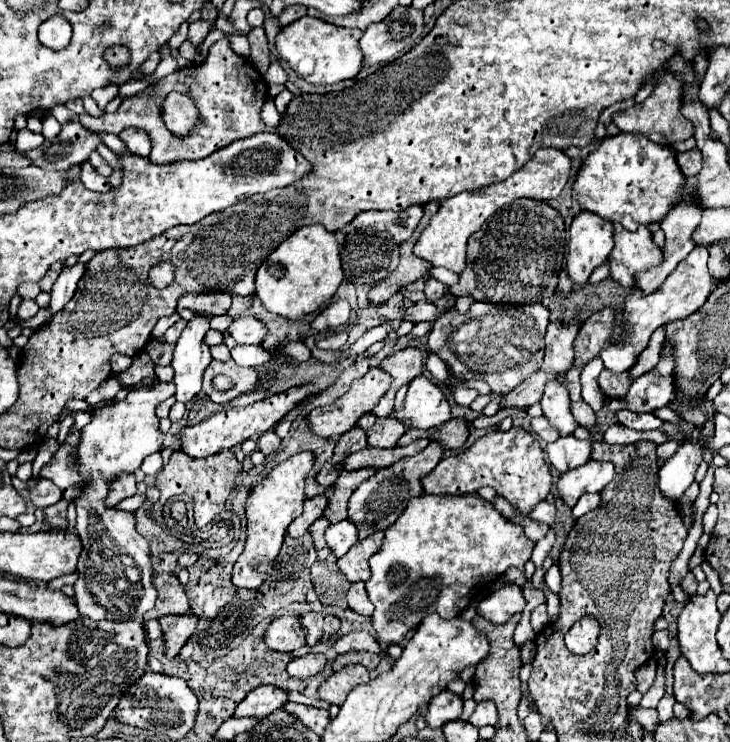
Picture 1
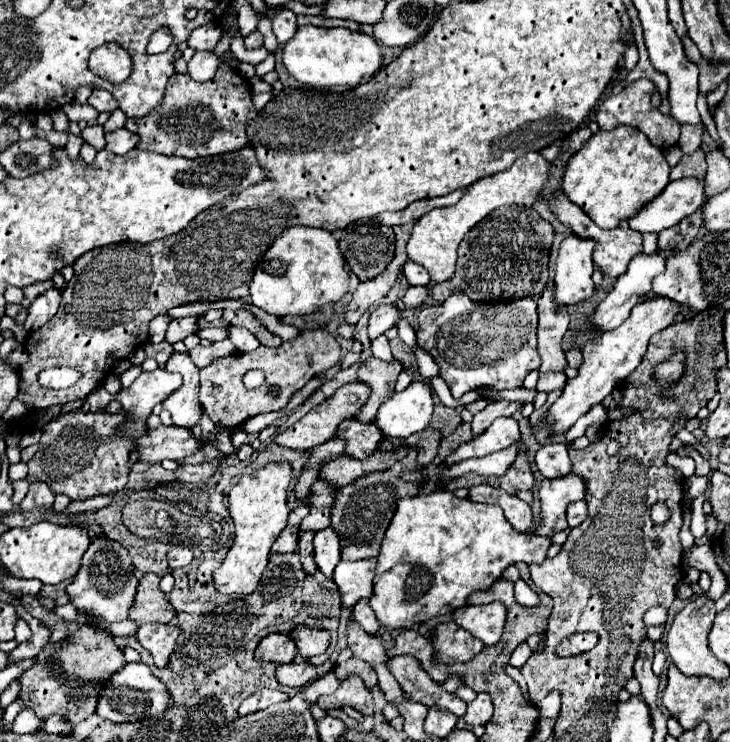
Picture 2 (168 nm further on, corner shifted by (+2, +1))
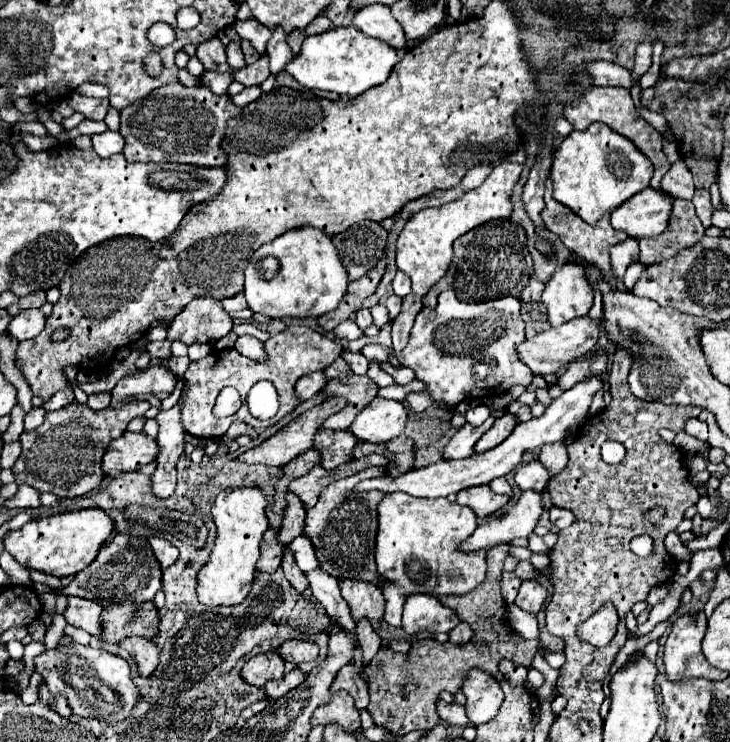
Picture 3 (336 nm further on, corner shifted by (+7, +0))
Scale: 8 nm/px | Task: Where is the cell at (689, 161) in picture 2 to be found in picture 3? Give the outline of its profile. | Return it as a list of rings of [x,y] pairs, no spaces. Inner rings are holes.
[[[678,159],[670,171],[664,175],[660,187],[670,193],[672,197],[680,197],[680,199],[692,199],[694,195],[694,181],[692,181],[692,173],[688,171],[688,165],[684,165],[684,159]]]

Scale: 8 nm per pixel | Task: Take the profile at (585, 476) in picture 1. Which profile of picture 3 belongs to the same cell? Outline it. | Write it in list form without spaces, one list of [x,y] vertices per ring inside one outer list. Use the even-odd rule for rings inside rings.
[[[528,489],[504,517],[478,525],[478,529],[460,545],[460,549],[462,551],[490,549],[498,543],[508,543],[516,537],[528,537],[536,529],[538,519],[544,511],[546,509],[542,503],[542,491]]]

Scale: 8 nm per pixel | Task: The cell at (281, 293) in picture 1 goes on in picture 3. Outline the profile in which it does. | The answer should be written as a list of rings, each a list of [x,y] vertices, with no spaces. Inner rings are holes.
[[[302,227],[286,231],[284,235],[254,251],[248,263],[244,297],[254,313],[262,313],[272,319],[320,317],[338,307],[346,287],[346,269],[332,239],[320,229]]]

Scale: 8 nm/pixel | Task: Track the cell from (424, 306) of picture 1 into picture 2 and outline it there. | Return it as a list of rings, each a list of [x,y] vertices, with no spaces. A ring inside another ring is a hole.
[[[383,304],[379,308],[375,308],[369,314],[369,326],[367,326],[367,334],[369,340],[375,340],[377,336],[381,336],[385,330],[393,328],[395,322],[401,318],[401,310],[395,304]]]

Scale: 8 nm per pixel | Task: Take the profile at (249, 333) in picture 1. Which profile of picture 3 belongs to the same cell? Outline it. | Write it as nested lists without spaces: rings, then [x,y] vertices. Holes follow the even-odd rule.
[[[242,335],[236,339],[236,345],[234,345],[236,351],[240,351],[244,357],[250,357],[254,361],[264,361],[266,353],[264,353],[264,345],[252,337],[252,335]]]

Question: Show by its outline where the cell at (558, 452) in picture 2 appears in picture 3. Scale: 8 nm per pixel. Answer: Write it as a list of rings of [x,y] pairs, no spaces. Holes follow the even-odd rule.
[[[530,461],[516,469],[514,479],[522,491],[526,491],[526,489],[542,491],[550,481],[550,471],[540,461]]]

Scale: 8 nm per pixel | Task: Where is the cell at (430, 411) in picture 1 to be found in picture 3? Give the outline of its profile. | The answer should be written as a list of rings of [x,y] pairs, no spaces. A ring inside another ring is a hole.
[[[376,397],[366,409],[358,413],[354,423],[350,425],[350,431],[360,441],[386,443],[404,431],[408,413],[410,411],[404,401]]]

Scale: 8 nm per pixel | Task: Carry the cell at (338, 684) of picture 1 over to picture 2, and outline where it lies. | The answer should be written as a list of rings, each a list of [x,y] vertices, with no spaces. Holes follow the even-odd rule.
[[[349,676],[349,680],[341,682],[341,686],[339,686],[337,692],[333,692],[329,696],[323,696],[317,704],[323,710],[351,706],[351,708],[355,708],[363,716],[373,714],[371,692],[365,688],[365,684],[361,684],[361,680],[357,680],[357,676]]]

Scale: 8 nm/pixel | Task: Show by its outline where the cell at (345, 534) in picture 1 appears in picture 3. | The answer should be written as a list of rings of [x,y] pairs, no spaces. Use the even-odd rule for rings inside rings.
[[[300,535],[296,537],[288,549],[294,553],[294,559],[296,559],[296,565],[302,569],[302,571],[312,571],[312,569],[320,569],[320,563],[316,561],[316,553],[312,549],[312,541],[308,541],[308,537]]]

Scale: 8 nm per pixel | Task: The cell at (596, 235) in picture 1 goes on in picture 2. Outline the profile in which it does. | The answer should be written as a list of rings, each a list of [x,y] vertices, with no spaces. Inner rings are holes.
[[[567,236],[561,242],[557,264],[555,264],[555,292],[553,300],[561,306],[575,306],[589,300],[595,294],[593,274],[593,248],[595,242],[581,240],[579,236]]]

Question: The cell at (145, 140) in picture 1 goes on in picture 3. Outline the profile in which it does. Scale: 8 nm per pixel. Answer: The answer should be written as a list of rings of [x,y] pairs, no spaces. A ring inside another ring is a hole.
[[[104,131],[104,133],[92,137],[92,147],[100,157],[110,157],[114,153],[122,153],[124,137],[114,131]]]

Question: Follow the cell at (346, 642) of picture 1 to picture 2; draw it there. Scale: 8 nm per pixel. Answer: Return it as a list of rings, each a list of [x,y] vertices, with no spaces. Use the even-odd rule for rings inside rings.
[[[415,656],[389,658],[389,668],[413,702],[421,702],[427,708],[437,706],[441,710],[449,710],[457,718],[465,716],[467,704],[459,700],[455,694],[443,690],[437,682],[433,682]]]

